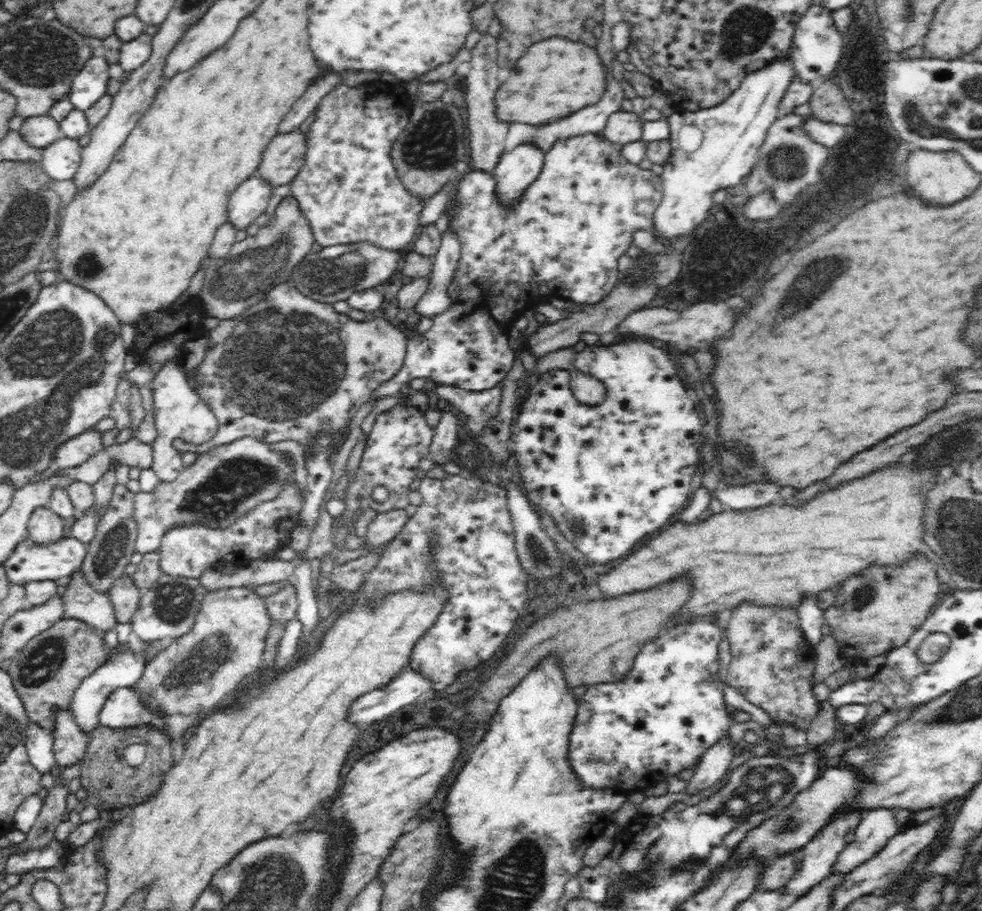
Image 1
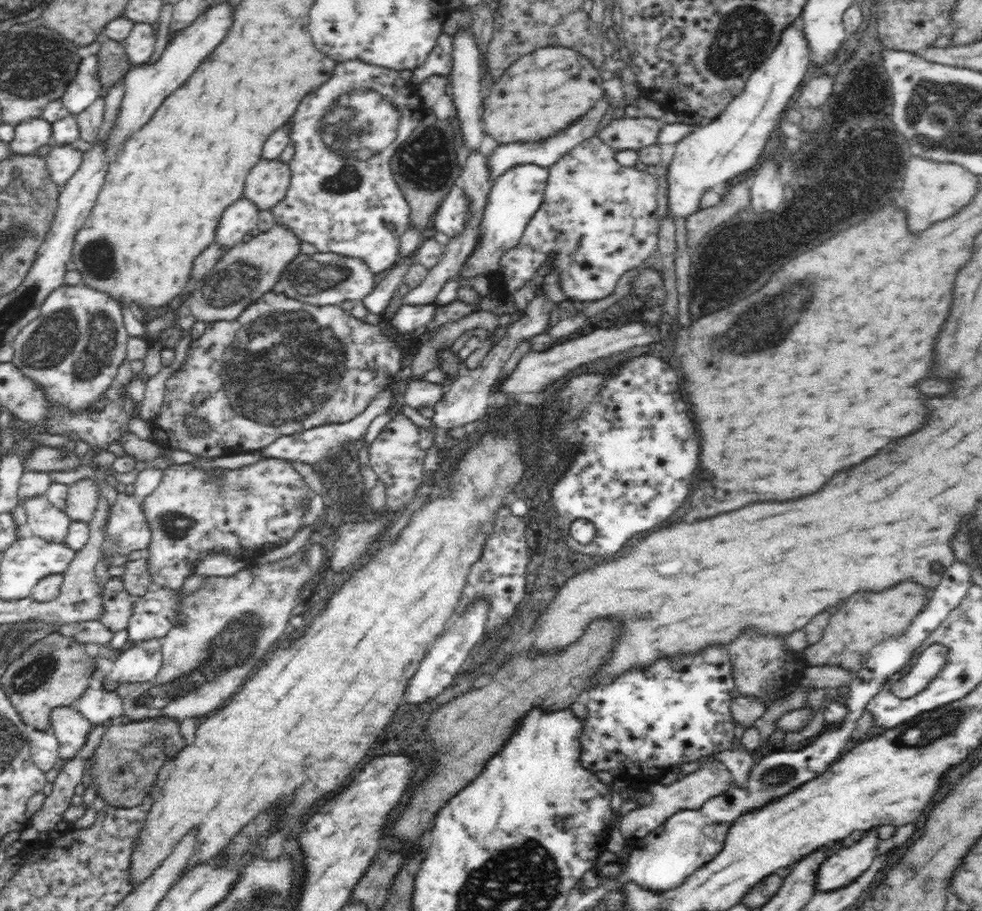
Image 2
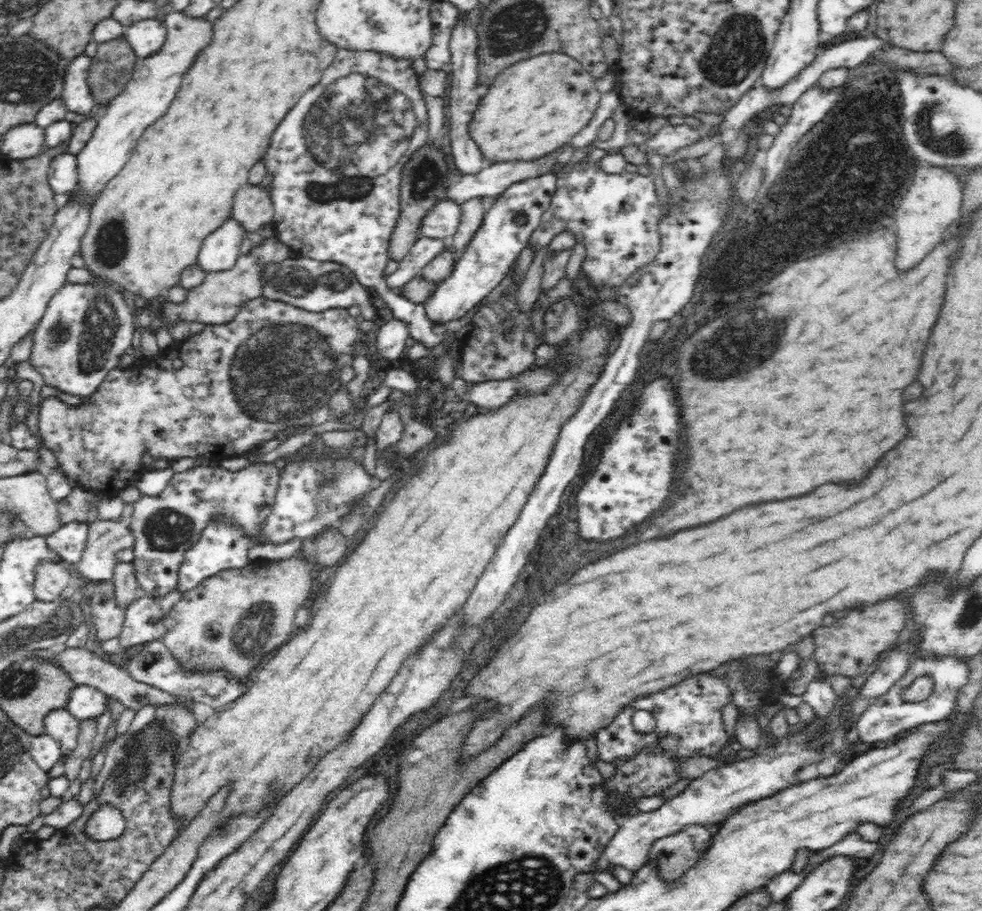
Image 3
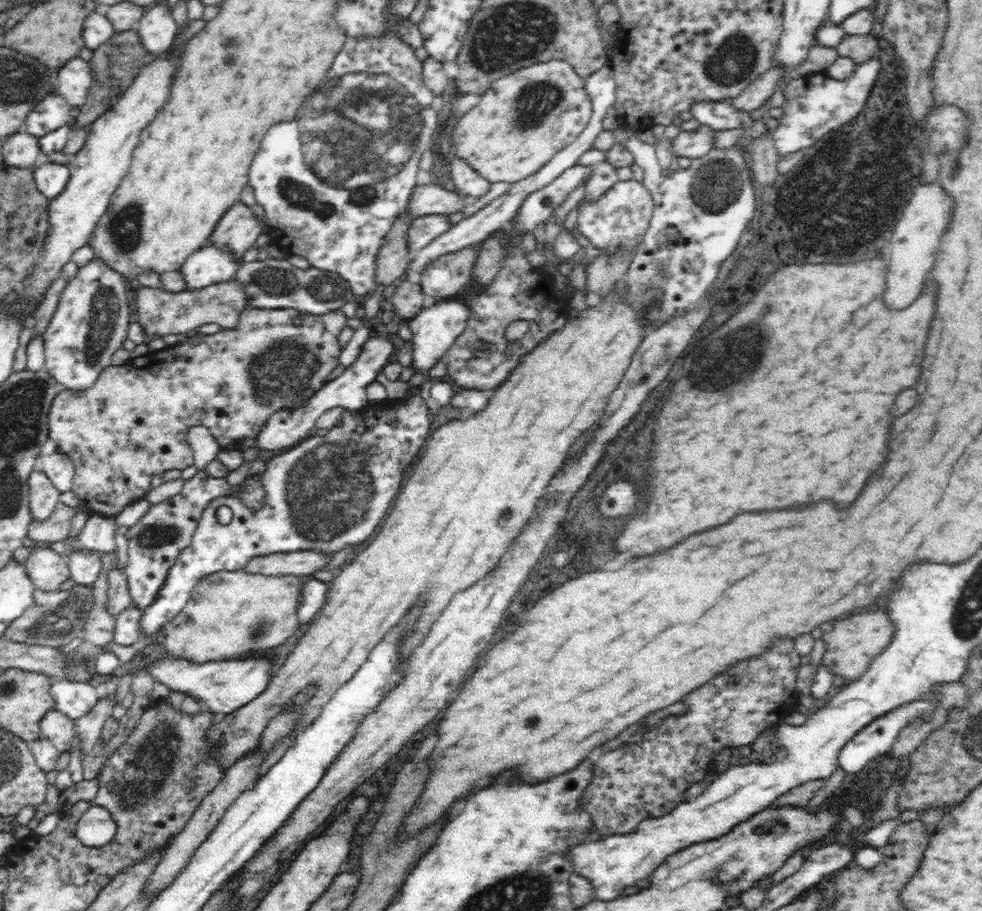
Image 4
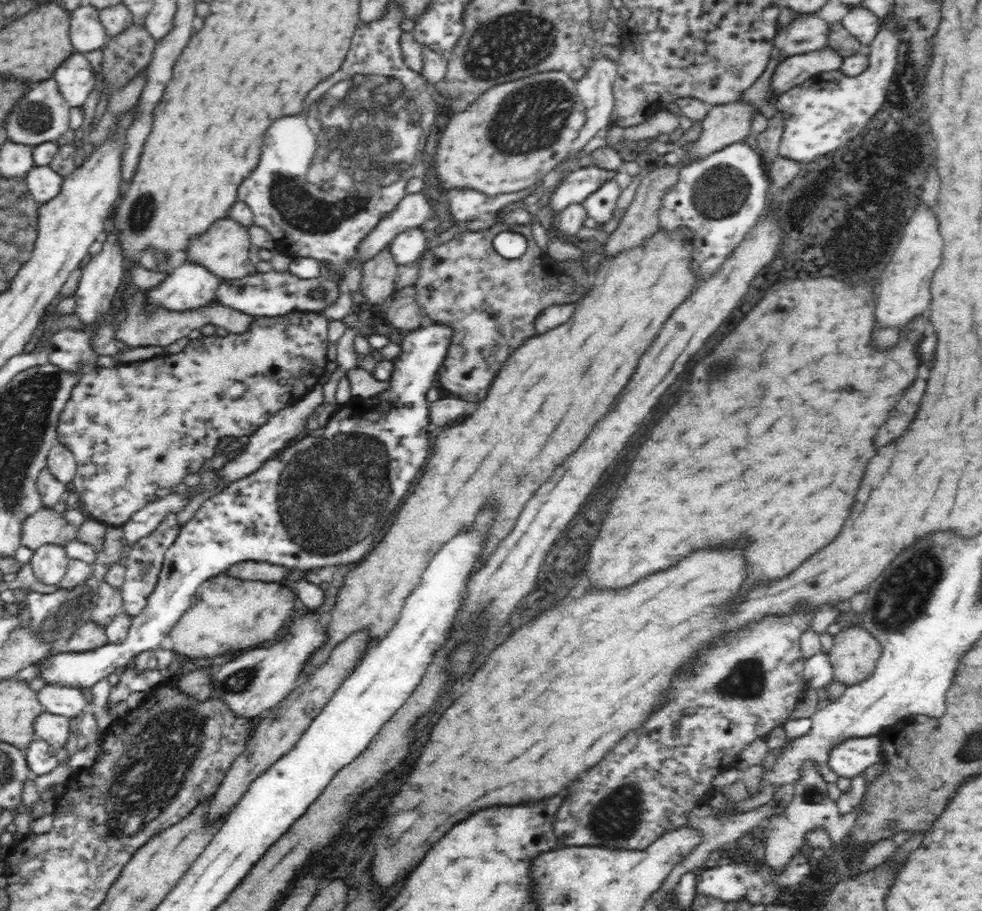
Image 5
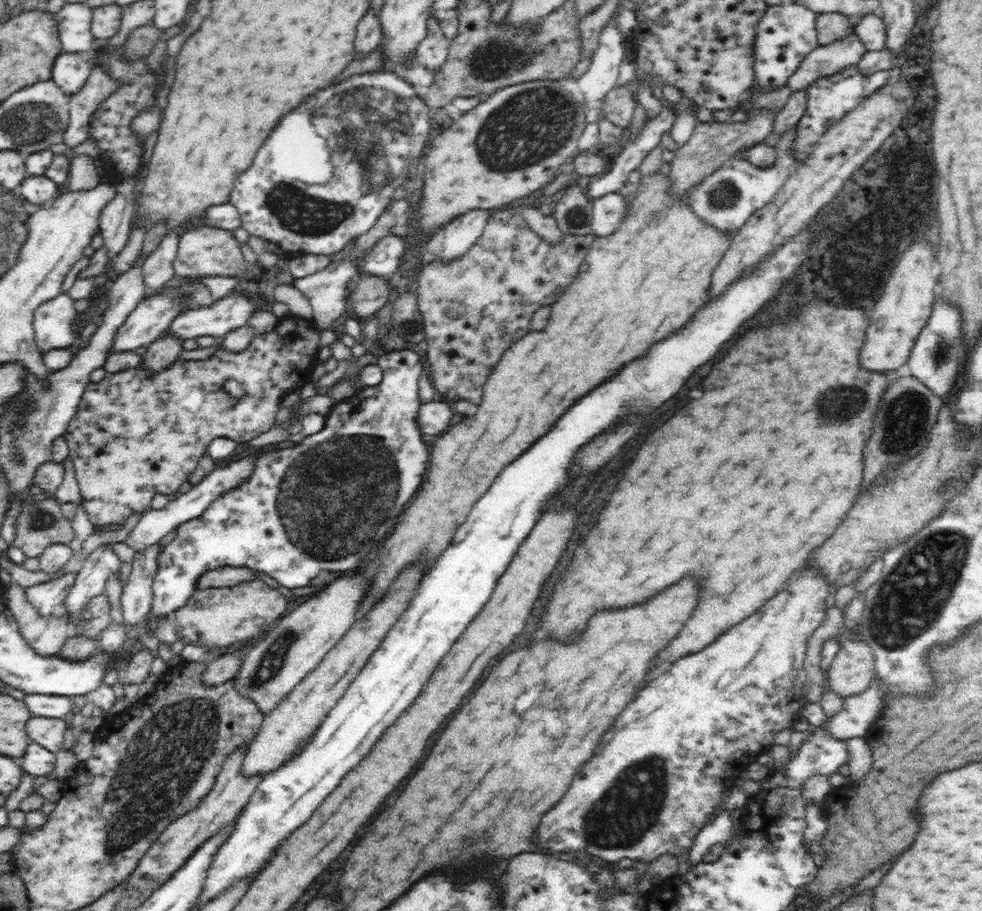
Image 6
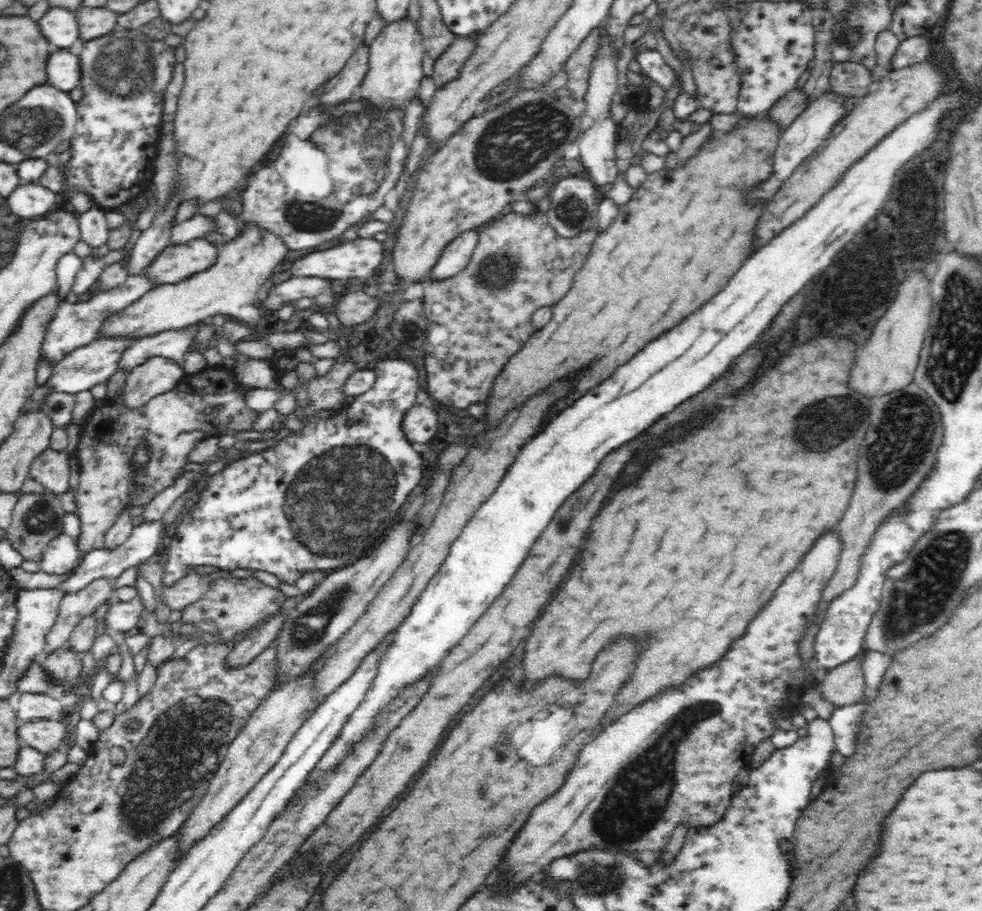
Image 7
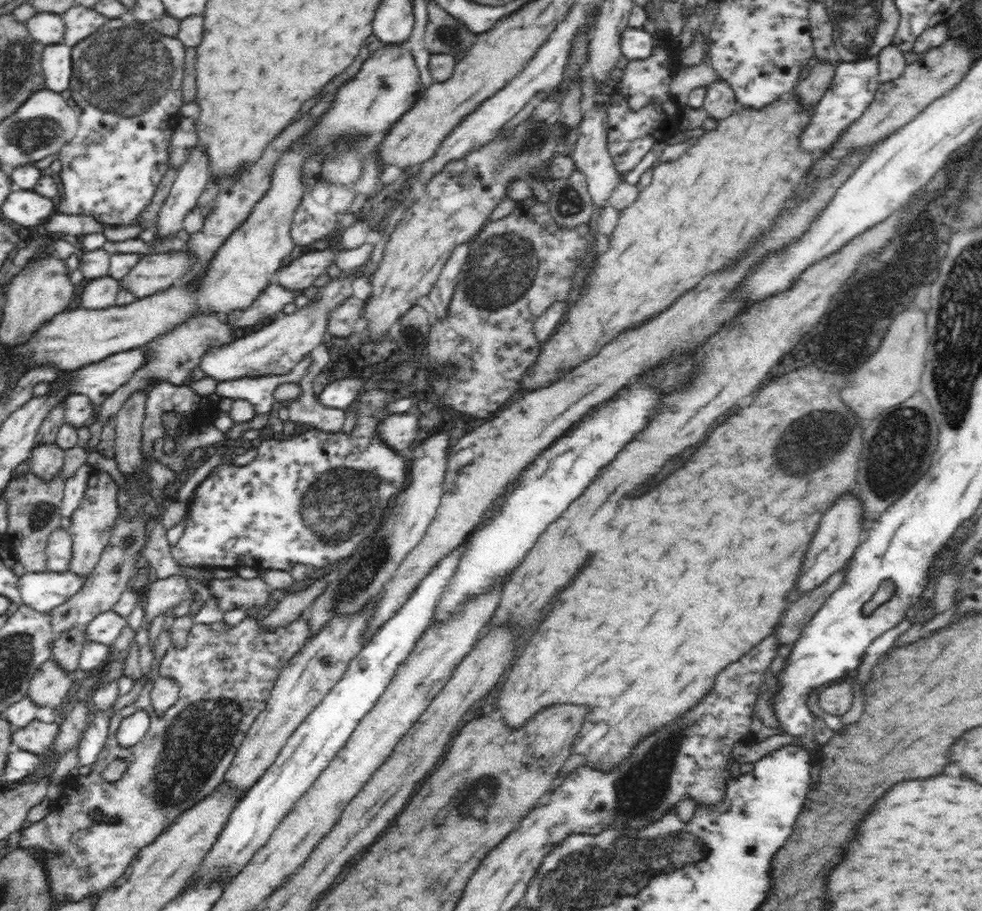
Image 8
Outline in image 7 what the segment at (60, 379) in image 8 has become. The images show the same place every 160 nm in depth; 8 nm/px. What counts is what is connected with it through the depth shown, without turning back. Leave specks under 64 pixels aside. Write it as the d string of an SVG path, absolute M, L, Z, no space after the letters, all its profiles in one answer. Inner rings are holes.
M204 322L186 327L185 329L172 329L151 337L136 339L120 354L117 370L128 374L133 368L144 364L147 360L161 356L172 359L183 371L185 366L184 354L188 350L190 342L192 342L194 332L200 326L205 326Z

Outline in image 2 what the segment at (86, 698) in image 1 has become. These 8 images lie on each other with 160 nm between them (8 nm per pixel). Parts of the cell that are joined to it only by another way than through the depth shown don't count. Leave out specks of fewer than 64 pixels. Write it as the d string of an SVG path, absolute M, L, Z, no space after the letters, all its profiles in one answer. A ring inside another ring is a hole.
M159 639L140 641L114 660L112 669L104 672L102 682L97 687L105 692L115 692L124 684L148 682L159 669L161 660Z

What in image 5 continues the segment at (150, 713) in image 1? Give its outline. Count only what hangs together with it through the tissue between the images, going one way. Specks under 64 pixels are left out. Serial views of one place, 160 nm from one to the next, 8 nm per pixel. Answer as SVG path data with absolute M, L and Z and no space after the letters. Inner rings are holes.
M44 686L38 693L38 699L44 713L78 718L89 709L85 693L82 689L67 686Z

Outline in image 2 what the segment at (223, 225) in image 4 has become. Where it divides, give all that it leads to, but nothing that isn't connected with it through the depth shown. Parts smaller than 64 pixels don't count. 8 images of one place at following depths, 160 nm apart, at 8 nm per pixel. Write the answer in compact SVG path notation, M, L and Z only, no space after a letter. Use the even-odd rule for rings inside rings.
M261 157L248 173L243 194L256 202L259 210L271 210L284 198L291 178L290 163Z

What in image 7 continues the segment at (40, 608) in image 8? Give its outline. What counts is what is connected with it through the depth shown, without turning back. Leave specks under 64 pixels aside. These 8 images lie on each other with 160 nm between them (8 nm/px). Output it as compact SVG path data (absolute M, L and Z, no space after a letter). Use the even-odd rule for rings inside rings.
M162 520L143 523L134 527L132 536L121 546L113 550L94 550L90 554L83 556L79 562L68 572L66 578L62 578L56 588L64 591L64 594L72 594L86 588L92 581L98 579L117 579L122 573L132 572L138 565L150 559L156 554L156 549L160 543L165 542L165 530Z

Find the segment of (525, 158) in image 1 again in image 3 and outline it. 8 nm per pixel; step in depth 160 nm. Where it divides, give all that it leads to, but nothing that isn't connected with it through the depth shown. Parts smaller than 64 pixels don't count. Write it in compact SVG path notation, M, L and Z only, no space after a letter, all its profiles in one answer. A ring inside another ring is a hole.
M554 173L528 177L509 184L497 196L494 204L487 206L478 232L465 250L454 257L451 273L423 304L434 330L437 331L439 326L448 322L460 320L506 278L510 266L526 248L530 233L540 224L541 216L548 208L555 190Z

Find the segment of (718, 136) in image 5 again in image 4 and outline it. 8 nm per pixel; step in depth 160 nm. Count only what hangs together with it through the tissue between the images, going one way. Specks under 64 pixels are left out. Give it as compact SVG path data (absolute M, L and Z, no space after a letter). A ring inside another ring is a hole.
M772 66L763 75L760 75L754 83L749 84L736 98L730 100L732 107L740 113L750 113L764 106L769 98L772 98L778 83L787 75L787 70L780 66ZM700 125L696 130L694 131L683 131L681 129L680 133L674 140L672 146L674 147L674 154L679 156L684 156L684 158L690 158L690 159L697 159L700 157L703 157L705 154L708 154L712 148L714 148L714 139L715 134L718 131L722 130L714 130L713 128L710 128L706 125Z

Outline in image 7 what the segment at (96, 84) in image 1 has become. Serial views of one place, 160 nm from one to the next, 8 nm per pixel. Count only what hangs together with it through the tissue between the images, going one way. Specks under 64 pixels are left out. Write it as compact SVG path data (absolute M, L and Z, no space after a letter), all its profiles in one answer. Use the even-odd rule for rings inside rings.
M52 48L48 56L46 73L47 84L64 92L79 86L81 69L79 56L68 48Z

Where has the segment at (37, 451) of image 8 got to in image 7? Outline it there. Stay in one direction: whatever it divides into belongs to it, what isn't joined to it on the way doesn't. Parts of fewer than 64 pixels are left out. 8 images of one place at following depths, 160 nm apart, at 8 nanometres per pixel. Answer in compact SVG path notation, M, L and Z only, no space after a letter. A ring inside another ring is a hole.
M47 449L32 462L30 478L39 482L44 490L61 495L73 486L72 461L64 451Z

